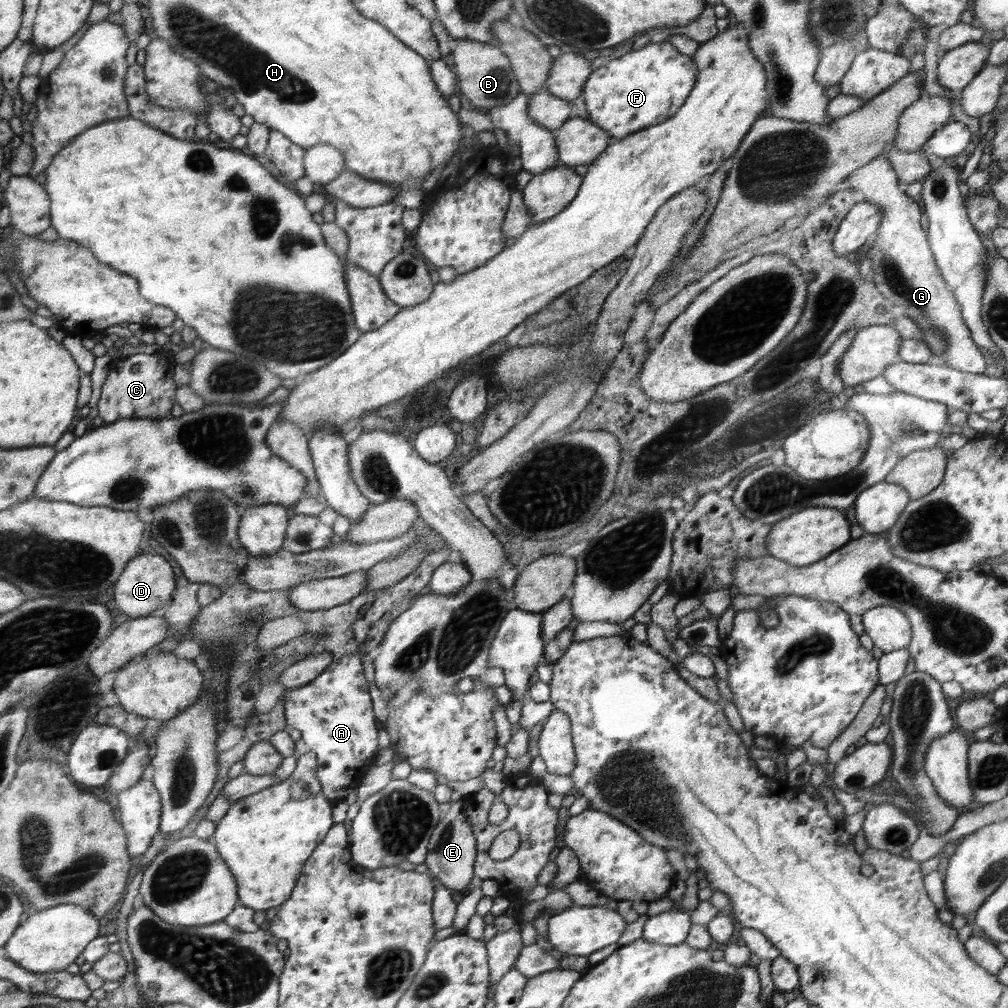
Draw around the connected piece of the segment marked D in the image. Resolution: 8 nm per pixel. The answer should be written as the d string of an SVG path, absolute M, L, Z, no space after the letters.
M144 552L127 567L117 582L115 600L122 612L132 618L145 617L156 613L174 598L176 592L176 574L174 566L158 553Z

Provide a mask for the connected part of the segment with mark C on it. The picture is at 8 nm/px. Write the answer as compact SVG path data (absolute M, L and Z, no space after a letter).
M162 352L146 354L137 353L124 359L118 359L110 364L110 371L103 385L102 395L99 401L99 414L106 422L116 422L127 418L166 418L171 417L172 408L179 402L178 384L174 380L176 376L174 356L162 355Z

